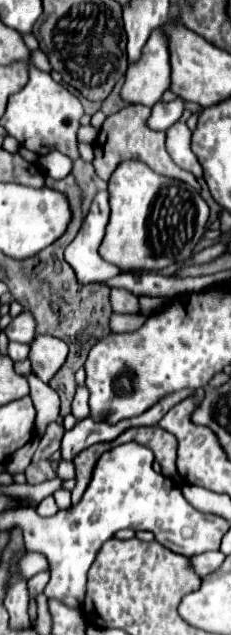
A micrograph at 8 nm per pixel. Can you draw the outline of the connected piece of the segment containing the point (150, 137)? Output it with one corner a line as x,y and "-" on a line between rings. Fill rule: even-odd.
125,106
123,110
119,110
117,114
109,116
95,142
93,142
93,152
95,152
95,158
93,158
93,166
95,166
95,172
101,180
109,180
109,176
113,174
113,170
125,162
125,160
141,160
145,162
149,168
153,168
155,172
161,172
163,176
169,176
169,178
179,178
187,184
191,184
197,192
201,190
195,176
191,172
185,172
181,170
173,160
171,156
167,154
165,150
165,132
155,132
151,128
147,128
145,120
147,120
147,114
151,114
151,110
147,106

